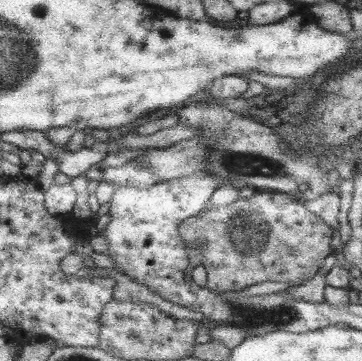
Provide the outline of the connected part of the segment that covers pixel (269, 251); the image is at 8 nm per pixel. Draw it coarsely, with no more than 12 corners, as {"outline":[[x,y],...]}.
{"outline":[[276,190],[182,222],[208,287],[306,284],[334,228]]}

